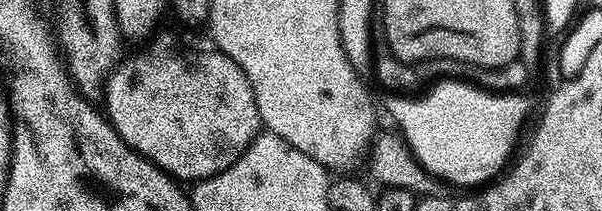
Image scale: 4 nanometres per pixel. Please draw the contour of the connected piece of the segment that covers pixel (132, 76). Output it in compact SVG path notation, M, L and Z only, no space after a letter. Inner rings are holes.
M160 35L146 51L122 58L110 73L103 96L104 114L124 143L174 179L210 179L232 165L262 134L251 81L220 51L210 49L198 55L176 51L176 41Z

